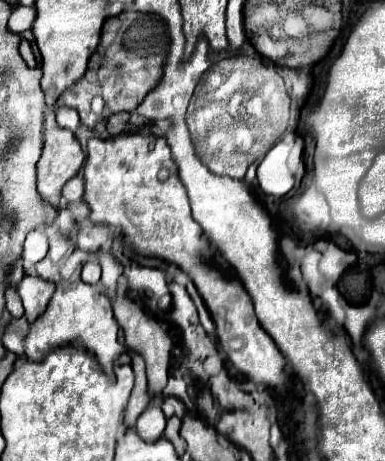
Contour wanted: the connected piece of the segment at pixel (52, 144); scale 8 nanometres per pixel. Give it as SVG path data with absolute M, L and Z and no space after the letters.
M50 109L46 113L46 121L44 121L44 145L38 161L38 195L42 197L42 201L48 201L52 207L58 207L64 183L78 173L78 169L84 163L84 158L85 154L82 154L80 143L76 141L74 133L60 127L54 119L54 111Z

